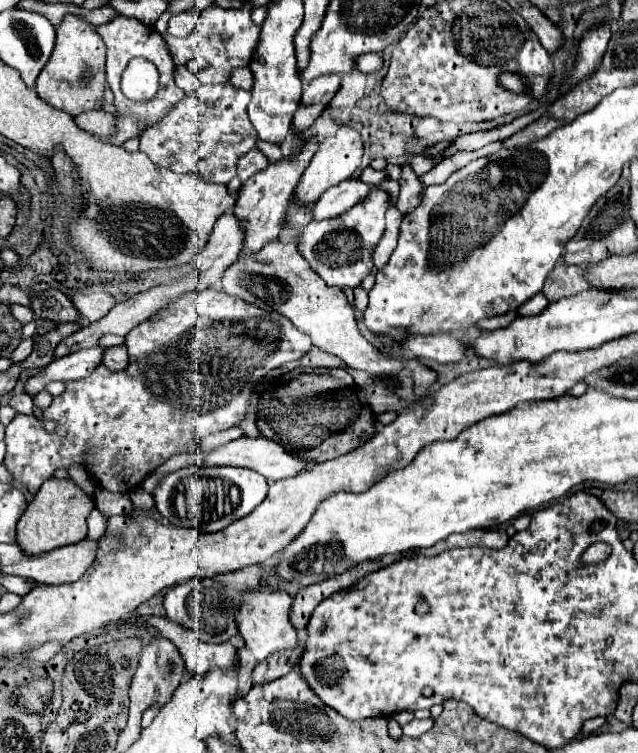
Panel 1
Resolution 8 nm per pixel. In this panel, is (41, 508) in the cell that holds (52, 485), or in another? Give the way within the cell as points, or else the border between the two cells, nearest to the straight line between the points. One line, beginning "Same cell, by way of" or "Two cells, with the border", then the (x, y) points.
Same cell, by way of (52, 498)

